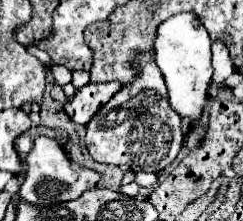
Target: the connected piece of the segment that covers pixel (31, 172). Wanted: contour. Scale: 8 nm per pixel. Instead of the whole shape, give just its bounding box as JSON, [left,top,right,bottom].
[18,137,100,205]

